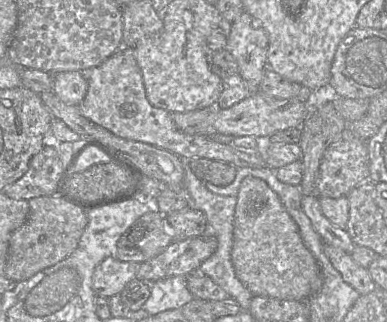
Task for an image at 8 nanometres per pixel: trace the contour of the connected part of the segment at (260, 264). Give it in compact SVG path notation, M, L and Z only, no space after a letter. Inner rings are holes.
M248 176L241 182L236 197L231 259L240 282L252 295L259 297L304 301L316 294L323 285L320 267L303 243L298 225L288 214L279 196L265 181Z

